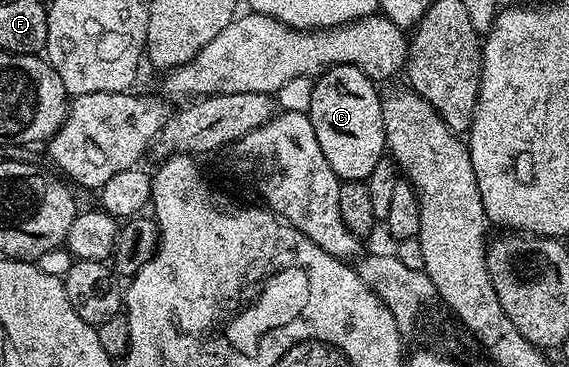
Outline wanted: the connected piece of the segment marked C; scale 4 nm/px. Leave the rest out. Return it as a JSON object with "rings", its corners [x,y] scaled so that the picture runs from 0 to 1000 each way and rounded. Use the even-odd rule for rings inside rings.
{"rings":[[[591,174],[571,188],[554,215],[547,289],[541,302],[548,354],[555,354],[555,387],[576,431],[576,452],[596,493],[643,490],[647,474],[680,422],[673,264],[664,264],[666,232],[647,202],[615,174]]]}

